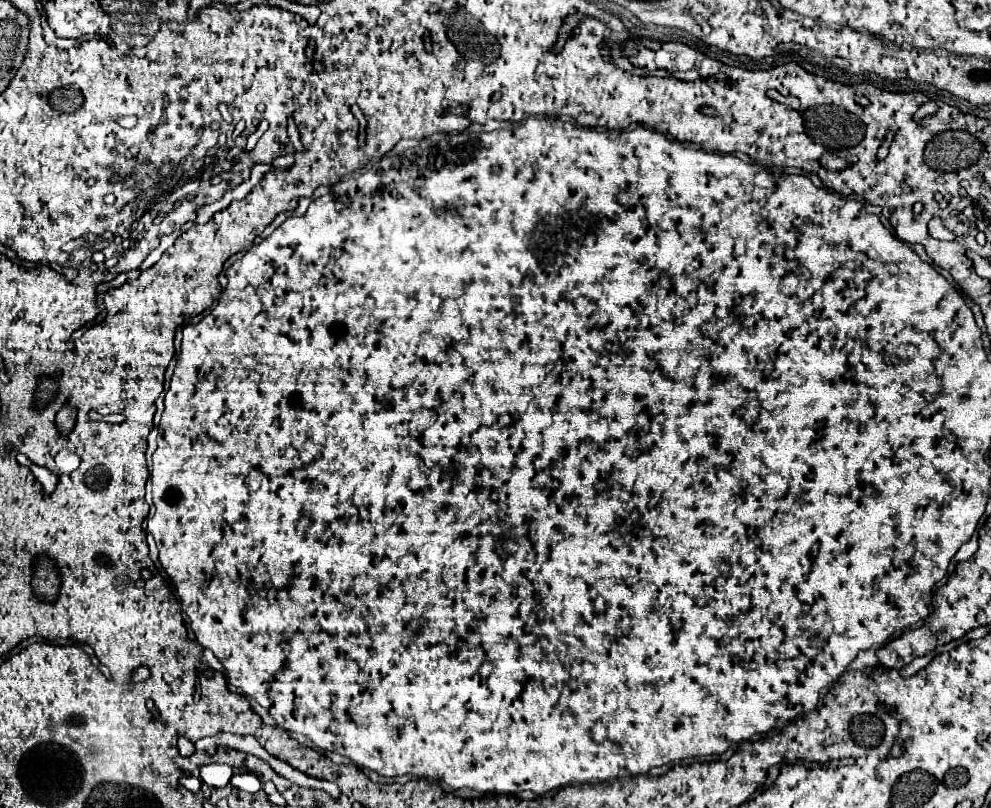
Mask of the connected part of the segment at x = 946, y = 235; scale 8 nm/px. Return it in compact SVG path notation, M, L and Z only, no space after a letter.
M937 221L937 230L936 223L930 223L928 229L930 229L930 235L936 239L943 241L955 240L955 235L943 225L942 221Z

